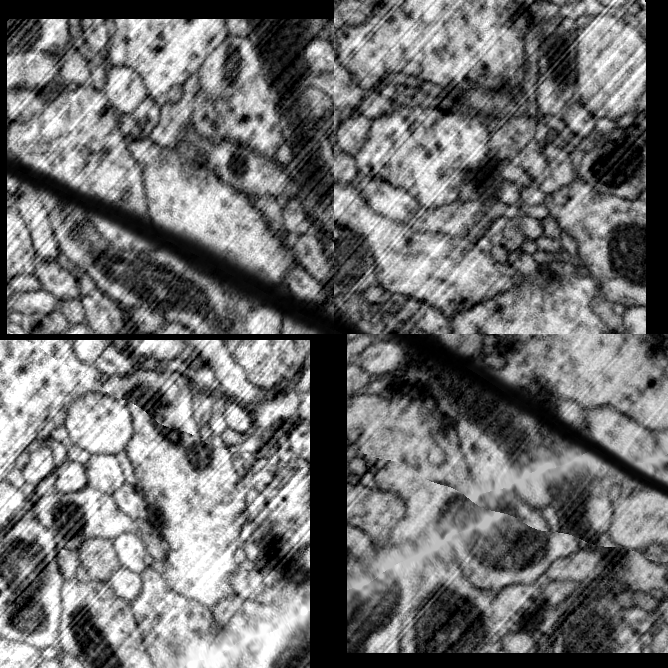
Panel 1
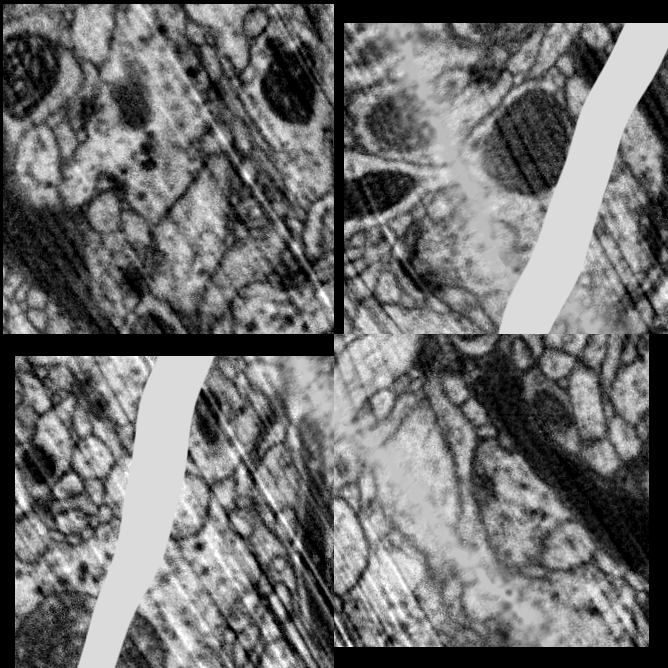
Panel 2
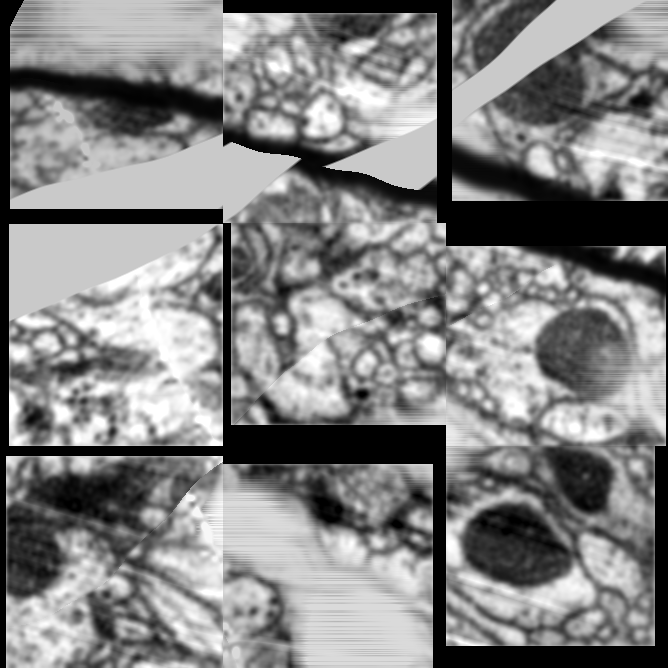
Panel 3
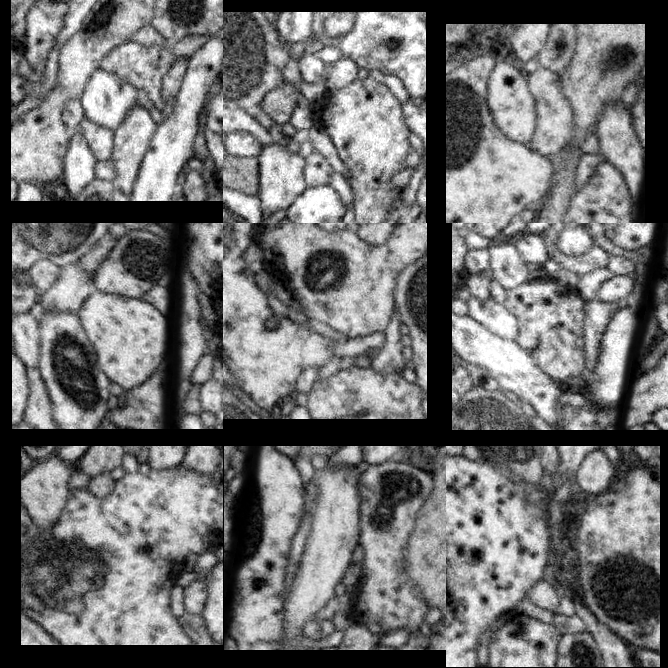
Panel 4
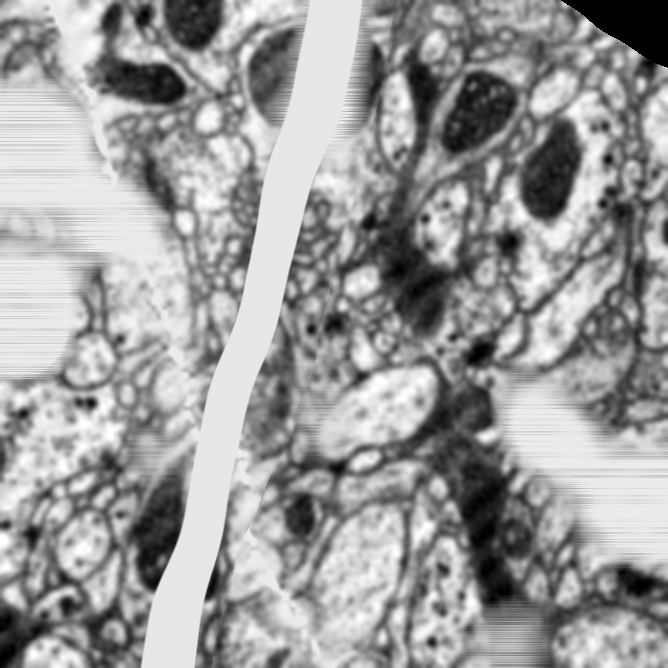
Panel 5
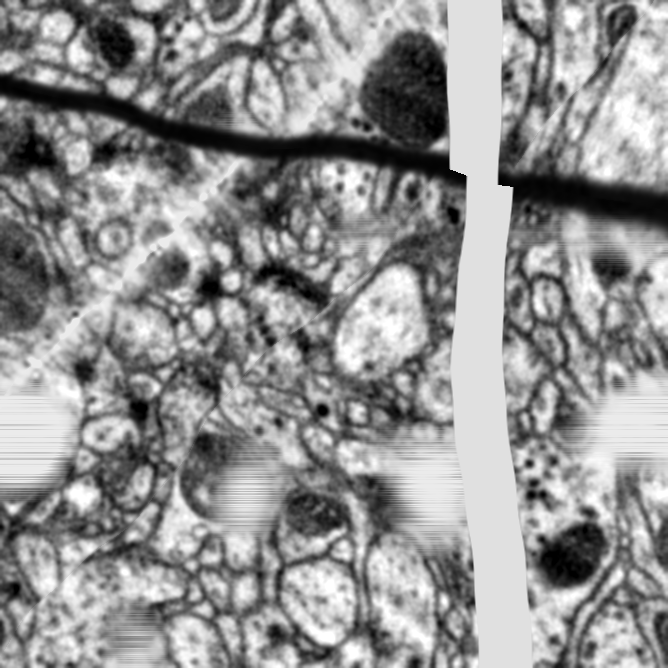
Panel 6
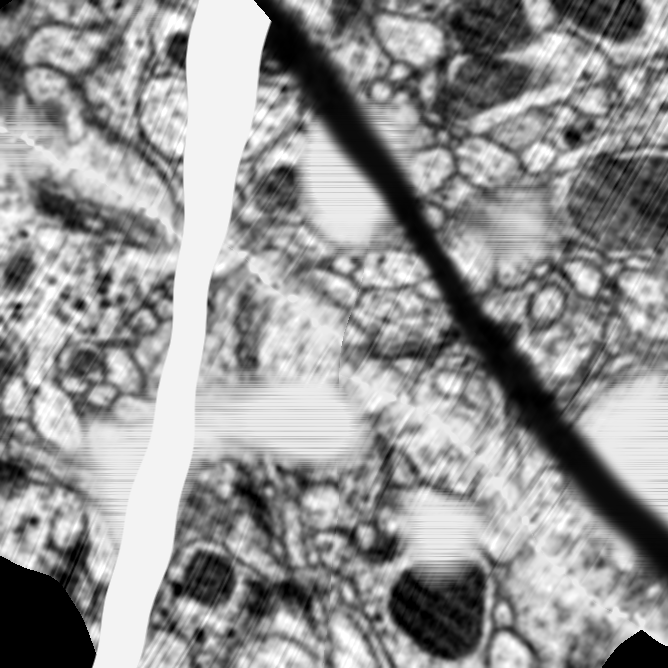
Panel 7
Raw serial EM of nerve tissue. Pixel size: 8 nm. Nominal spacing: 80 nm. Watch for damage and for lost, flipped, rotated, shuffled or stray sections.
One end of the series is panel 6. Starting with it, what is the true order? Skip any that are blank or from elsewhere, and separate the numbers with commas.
6, 7, 4, 3, 5, 2, 1

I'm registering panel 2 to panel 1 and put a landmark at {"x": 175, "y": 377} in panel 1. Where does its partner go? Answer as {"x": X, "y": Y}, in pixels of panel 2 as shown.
{"x": 258, "y": 429}

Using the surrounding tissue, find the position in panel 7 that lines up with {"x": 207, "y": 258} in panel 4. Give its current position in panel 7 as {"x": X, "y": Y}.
{"x": 131, "y": 257}

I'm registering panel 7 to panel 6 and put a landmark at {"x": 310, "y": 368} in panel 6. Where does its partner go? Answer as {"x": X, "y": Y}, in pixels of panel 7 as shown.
{"x": 345, "y": 303}

